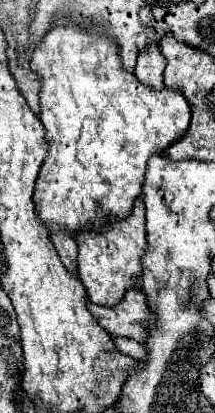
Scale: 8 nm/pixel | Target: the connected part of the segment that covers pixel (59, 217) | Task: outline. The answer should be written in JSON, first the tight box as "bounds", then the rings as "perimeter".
{"bounds":[30,18,190,238],"perimeter":[[[60,18],[30,52],[30,70],[42,80],[40,120],[46,126],[46,138],[50,144],[34,190],[34,204],[40,222],[50,232],[68,232],[74,238],[80,230],[100,232],[102,224],[128,218],[134,200],[142,192],[148,158],[162,154],[168,144],[174,144],[174,140],[188,130],[190,106],[186,98],[170,88],[156,92],[140,84],[134,74],[120,66],[118,48],[112,40],[88,34],[66,18]]]}

